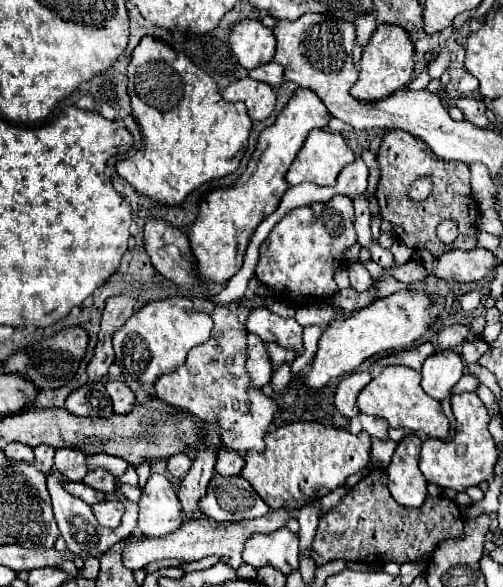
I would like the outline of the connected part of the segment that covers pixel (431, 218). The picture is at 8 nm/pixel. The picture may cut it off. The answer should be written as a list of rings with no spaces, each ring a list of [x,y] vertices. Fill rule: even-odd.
[[[388,130],[384,134],[380,152],[380,182],[376,188],[376,200],[380,204],[380,216],[392,222],[394,236],[404,242],[408,248],[426,248],[434,258],[442,256],[448,250],[472,250],[478,246],[476,220],[478,206],[470,194],[470,168],[466,164],[458,164],[452,160],[440,160],[430,152],[430,146],[416,136],[404,130]],[[430,174],[434,178],[434,190],[424,202],[408,200],[408,186],[416,180],[416,176]],[[442,220],[454,220],[458,224],[458,238],[452,244],[444,244],[436,236],[436,226]]]

